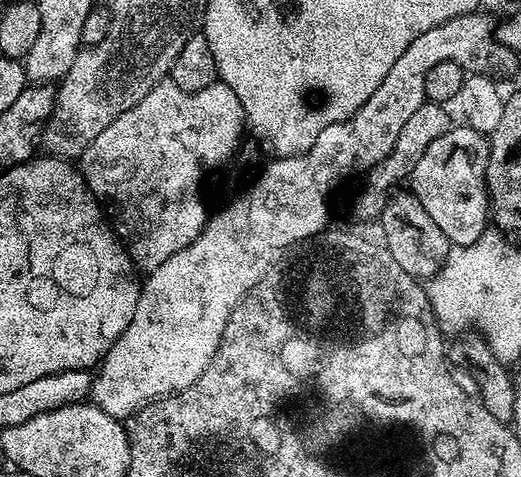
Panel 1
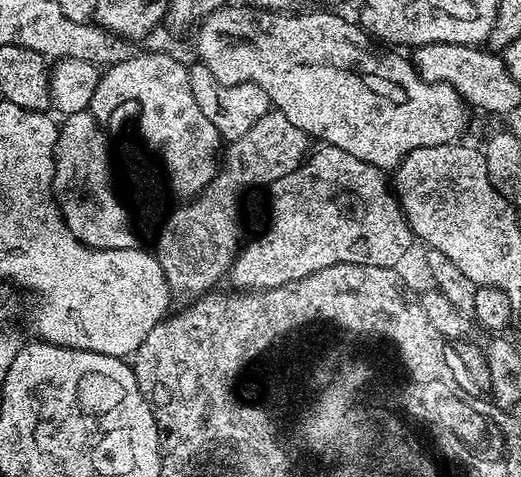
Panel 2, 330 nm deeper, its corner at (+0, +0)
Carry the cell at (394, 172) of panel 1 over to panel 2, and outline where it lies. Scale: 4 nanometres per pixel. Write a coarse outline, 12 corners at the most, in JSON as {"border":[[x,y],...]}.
{"border":[[321,143],[226,280],[264,292],[414,245],[385,173]]}

